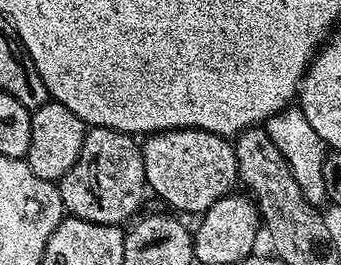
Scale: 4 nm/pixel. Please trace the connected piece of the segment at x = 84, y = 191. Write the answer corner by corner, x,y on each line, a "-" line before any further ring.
90,128
84,138
84,146
80,146
80,158
76,158
76,166
72,166
72,170
68,170
68,174
57,181
57,186
63,209
69,215
97,224
125,225
129,216
134,218
139,215
138,207
141,206
142,199
148,196
144,158
139,141
128,132
117,132
111,128

